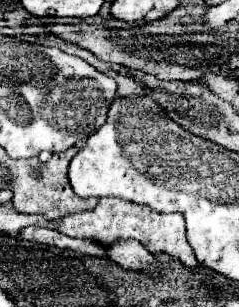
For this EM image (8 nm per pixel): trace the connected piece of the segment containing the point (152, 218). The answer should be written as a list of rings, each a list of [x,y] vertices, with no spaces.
[[[105,197],[99,199],[97,207],[93,211],[83,211],[83,213],[73,213],[57,219],[57,231],[69,237],[79,237],[79,239],[91,239],[101,245],[107,245],[115,239],[139,239],[143,247],[149,253],[167,253],[173,259],[181,261],[185,267],[197,267],[195,253],[191,251],[191,245],[187,243],[185,237],[185,223],[183,215],[179,213],[157,213],[145,205],[137,205],[125,199],[115,199],[115,197]]]

